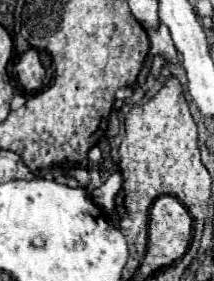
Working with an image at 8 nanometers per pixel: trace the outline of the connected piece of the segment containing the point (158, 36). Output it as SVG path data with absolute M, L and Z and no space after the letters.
M158 24L158 28L146 28L148 38L150 38L150 56L164 56L166 60L176 62L176 48L170 38L170 32L164 24Z

